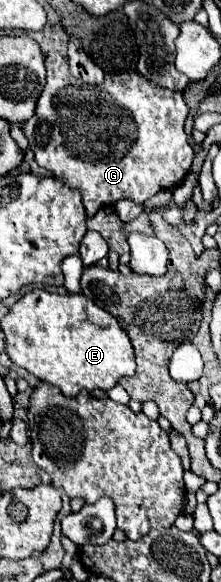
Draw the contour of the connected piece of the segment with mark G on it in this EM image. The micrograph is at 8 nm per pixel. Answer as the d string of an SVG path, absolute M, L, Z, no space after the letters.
M51 51L45 57L47 83L37 101L35 115L21 125L29 147L35 153L39 167L51 171L57 179L81 191L87 217L93 217L101 207L111 205L123 197L135 203L145 203L163 189L177 187L191 169L193 149L183 131L187 119L187 105L183 93L153 85L147 75L137 71L113 73L105 77L103 85L83 85L69 73L67 57Z

